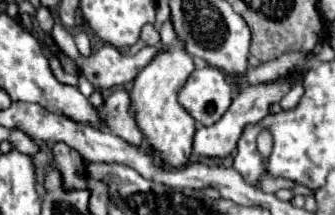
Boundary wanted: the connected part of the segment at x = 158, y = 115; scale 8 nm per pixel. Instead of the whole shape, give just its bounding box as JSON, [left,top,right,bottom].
[131,42,195,168]

